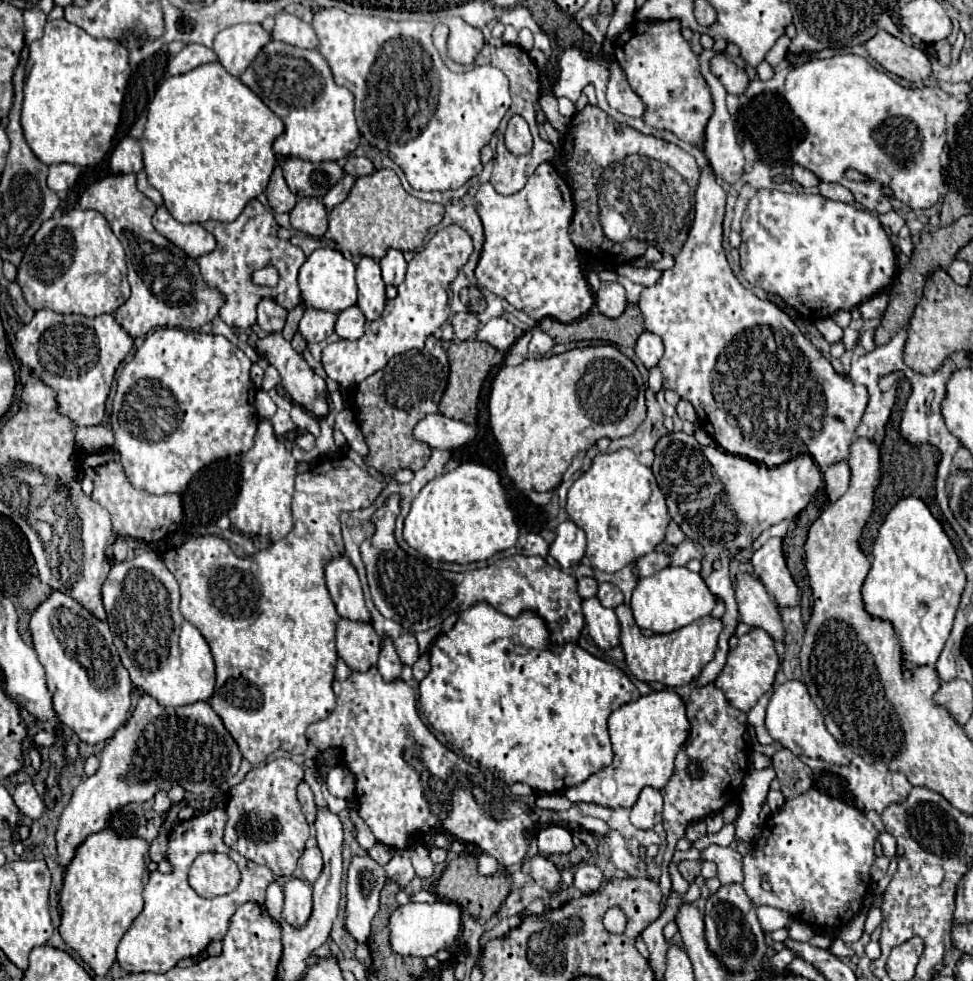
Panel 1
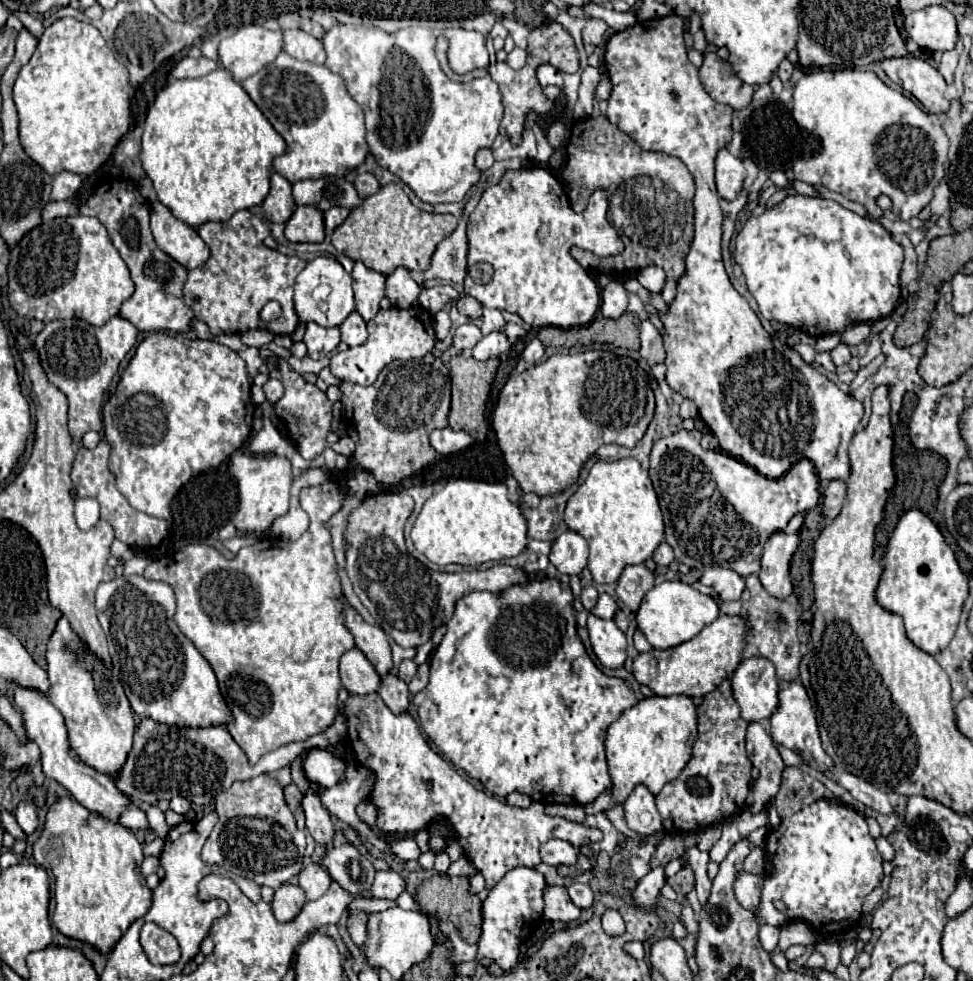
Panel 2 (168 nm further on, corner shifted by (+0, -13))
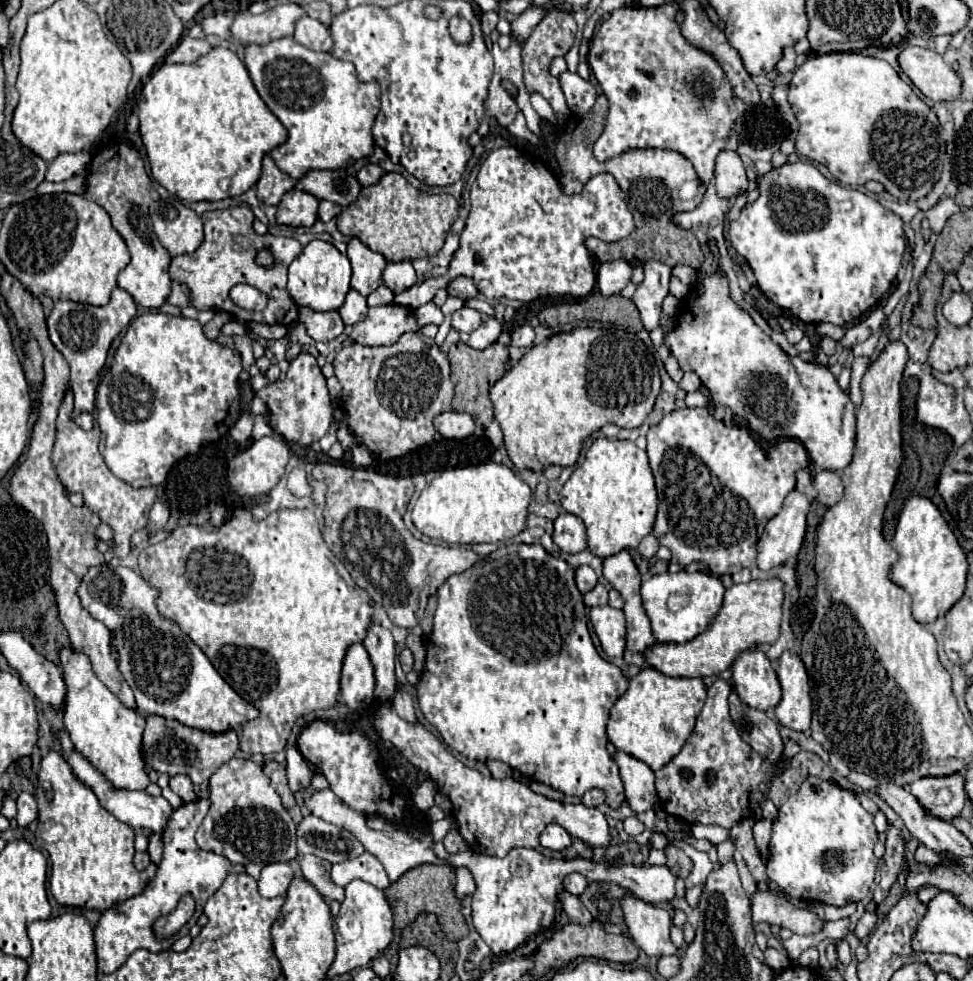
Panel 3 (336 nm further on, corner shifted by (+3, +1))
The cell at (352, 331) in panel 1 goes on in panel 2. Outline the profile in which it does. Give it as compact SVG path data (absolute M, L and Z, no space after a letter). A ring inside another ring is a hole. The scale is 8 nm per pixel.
M352 312L340 324L340 332L342 332L342 342L346 342L348 346L360 346L368 338L368 334L366 334L366 322L362 320L362 316L358 312Z

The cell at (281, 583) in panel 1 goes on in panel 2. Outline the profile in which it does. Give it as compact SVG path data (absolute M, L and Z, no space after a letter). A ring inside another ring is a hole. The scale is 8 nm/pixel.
M326 480L320 486L304 488L304 490L308 490L306 492L308 496L312 496L312 498L302 498L300 500L302 502L302 510L306 510L306 514L310 516L310 526L308 526L308 530L296 542L266 542L266 544L246 546L246 548L242 548L236 554L234 560L226 560L212 546L206 546L206 544L190 544L182 552L174 554L168 562L166 560L150 562L148 568L146 568L146 572L144 572L146 578L166 582L166 584L170 584L174 588L176 602L178 602L178 610L174 614L174 620L176 620L178 628L182 630L182 634L210 662L210 666L212 666L212 670L214 670L214 674L218 678L220 692L222 692L222 696L224 696L224 700L226 700L226 704L228 704L228 708L232 712L232 720L226 724L226 730L236 740L236 744L246 752L250 764L256 764L262 754L270 752L270 750L274 750L278 746L284 746L284 744L290 744L290 742L296 742L296 740L306 740L310 736L316 736L316 734L326 732L326 728L332 726L332 722L334 722L334 718L338 714L338 688L340 688L338 660L340 660L340 656L346 650L350 650L354 646L354 638L350 636L348 628L342 624L342 616L340 616L340 612L342 612L342 604L340 604L342 588L340 588L340 578L338 578L338 570L336 570L336 558L334 558L334 550L332 550L332 536L330 536L330 530L326 528L326 520L330 520L342 508L342 502L344 502L346 494L344 494L342 486L336 480Z

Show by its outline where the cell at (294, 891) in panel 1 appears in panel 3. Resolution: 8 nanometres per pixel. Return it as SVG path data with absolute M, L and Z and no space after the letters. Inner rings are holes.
M275 862L275 864L263 866L259 880L257 880L259 894L265 898L283 896L287 892L287 886L291 884L293 874L295 870L287 862Z

